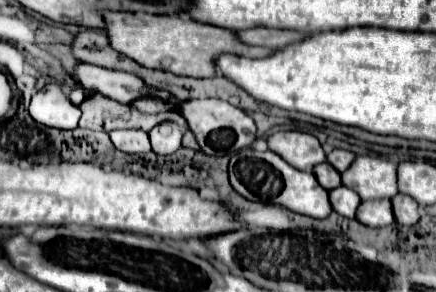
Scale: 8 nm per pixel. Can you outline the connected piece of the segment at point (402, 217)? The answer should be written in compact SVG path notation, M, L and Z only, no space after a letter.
M397 194L391 198L393 204L393 214L395 214L395 222L401 226L413 226L419 220L419 204L405 196L405 194Z

